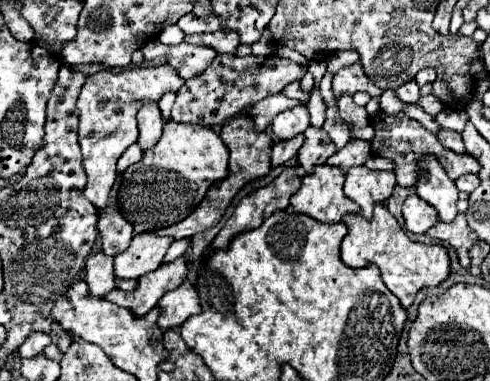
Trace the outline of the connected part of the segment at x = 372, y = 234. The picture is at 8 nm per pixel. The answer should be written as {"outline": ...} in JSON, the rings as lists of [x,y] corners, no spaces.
{"outline":[[[376,203],[372,221],[364,219],[360,213],[348,213],[342,221],[348,225],[348,235],[342,241],[342,261],[348,267],[364,267],[374,263],[380,269],[382,281],[400,299],[404,309],[412,305],[416,293],[422,287],[434,287],[448,277],[450,259],[446,247],[412,241],[384,203]]]}

